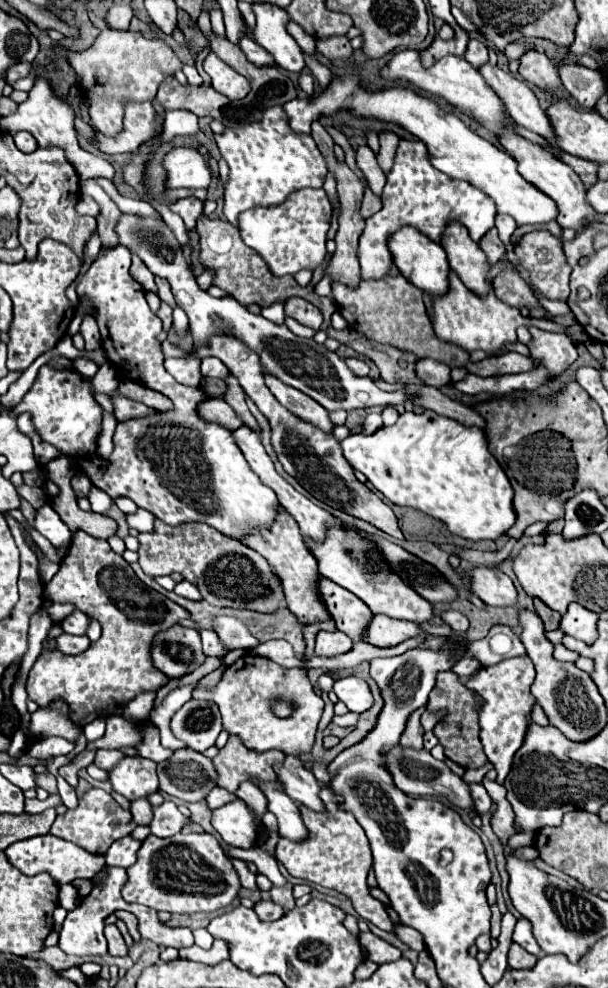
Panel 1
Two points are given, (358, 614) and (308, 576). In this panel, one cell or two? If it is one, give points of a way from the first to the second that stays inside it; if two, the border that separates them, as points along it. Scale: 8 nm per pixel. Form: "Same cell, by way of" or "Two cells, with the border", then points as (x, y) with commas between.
Two cells, with the border (321, 577), (318, 590), (323, 601), (326, 603), (326, 610), (328, 614), (331, 614), (332, 619)

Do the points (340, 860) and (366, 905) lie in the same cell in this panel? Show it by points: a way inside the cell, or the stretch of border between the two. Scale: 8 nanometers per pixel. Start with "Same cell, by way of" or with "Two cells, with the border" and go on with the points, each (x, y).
Same cell, by way of (356, 859)

